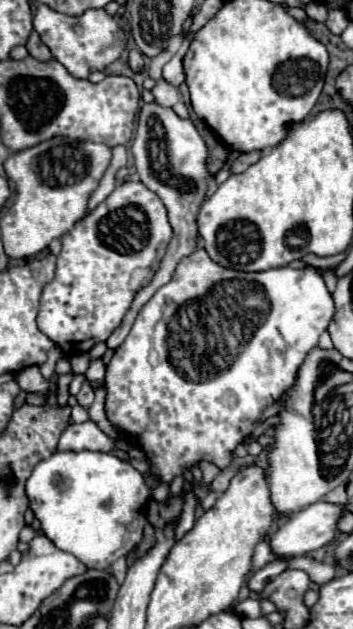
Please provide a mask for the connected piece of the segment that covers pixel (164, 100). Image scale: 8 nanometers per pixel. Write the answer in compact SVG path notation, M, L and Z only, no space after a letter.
M162 78L156 82L152 94L154 94L154 98L156 98L156 104L160 104L160 106L164 106L164 108L172 108L172 106L178 102L178 98L180 98L180 90L178 90L176 86L170 86L170 84L164 82Z

